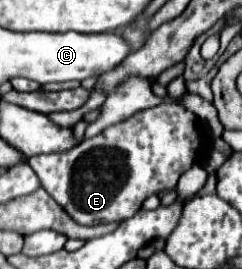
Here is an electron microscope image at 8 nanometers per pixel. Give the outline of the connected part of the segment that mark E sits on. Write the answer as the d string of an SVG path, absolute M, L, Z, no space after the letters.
M161 103L151 109L143 109L133 113L129 119L107 127L103 133L95 135L93 139L73 147L73 151L49 153L49 155L35 155L29 157L29 165L39 177L41 187L81 225L99 225L111 221L125 221L133 217L143 201L151 195L161 191L169 191L177 185L179 177L193 165L201 161L207 147L203 135L197 127L199 117L189 113L187 109L179 107L177 103Z

